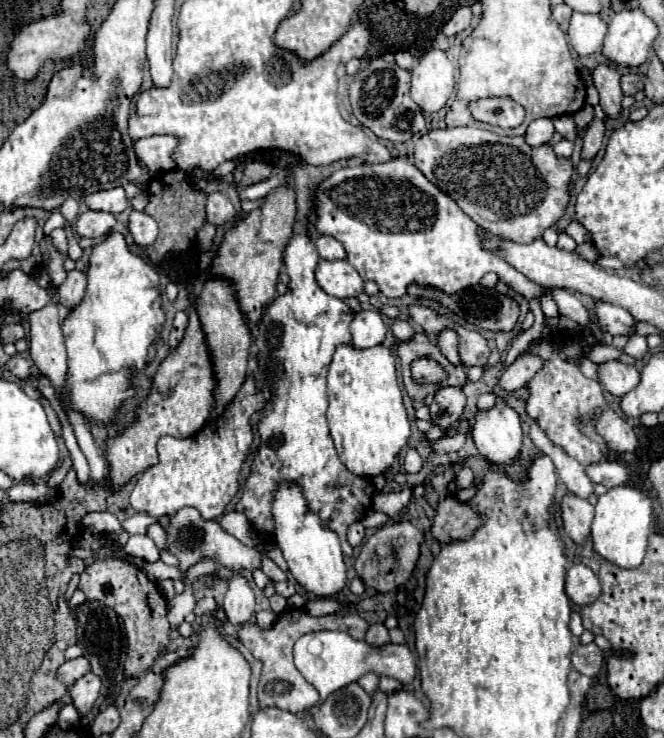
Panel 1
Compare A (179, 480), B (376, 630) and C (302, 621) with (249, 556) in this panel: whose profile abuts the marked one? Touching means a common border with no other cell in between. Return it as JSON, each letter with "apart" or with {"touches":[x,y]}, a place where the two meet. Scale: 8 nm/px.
{"A":{"touches":[197,512]},"B":"apart","C":"apart"}

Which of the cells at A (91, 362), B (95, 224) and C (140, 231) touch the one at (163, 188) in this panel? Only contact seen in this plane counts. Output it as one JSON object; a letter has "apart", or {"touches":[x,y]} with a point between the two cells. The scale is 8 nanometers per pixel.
{"A":{"touches":[151,261]},"B":"apart","C":{"touches":[156,225]}}

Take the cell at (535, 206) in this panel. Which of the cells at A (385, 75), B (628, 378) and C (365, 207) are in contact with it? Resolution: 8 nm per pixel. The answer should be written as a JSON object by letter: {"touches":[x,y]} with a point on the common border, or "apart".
{"A":{"touches":[420,134]},"B":"apart","C":{"touches":[448,196]}}

